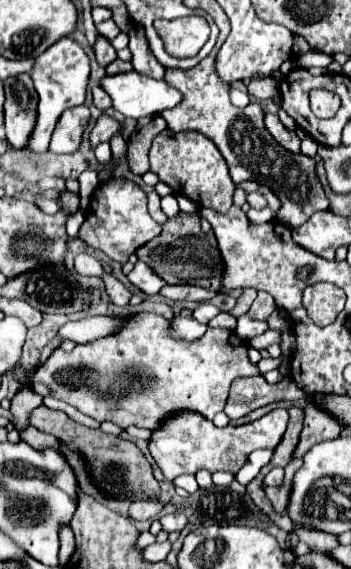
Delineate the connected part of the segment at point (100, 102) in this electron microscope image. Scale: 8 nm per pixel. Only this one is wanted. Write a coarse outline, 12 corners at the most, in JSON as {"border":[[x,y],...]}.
{"border":[[102,86],[92,90],[94,106],[108,110],[112,106],[110,96]]}

